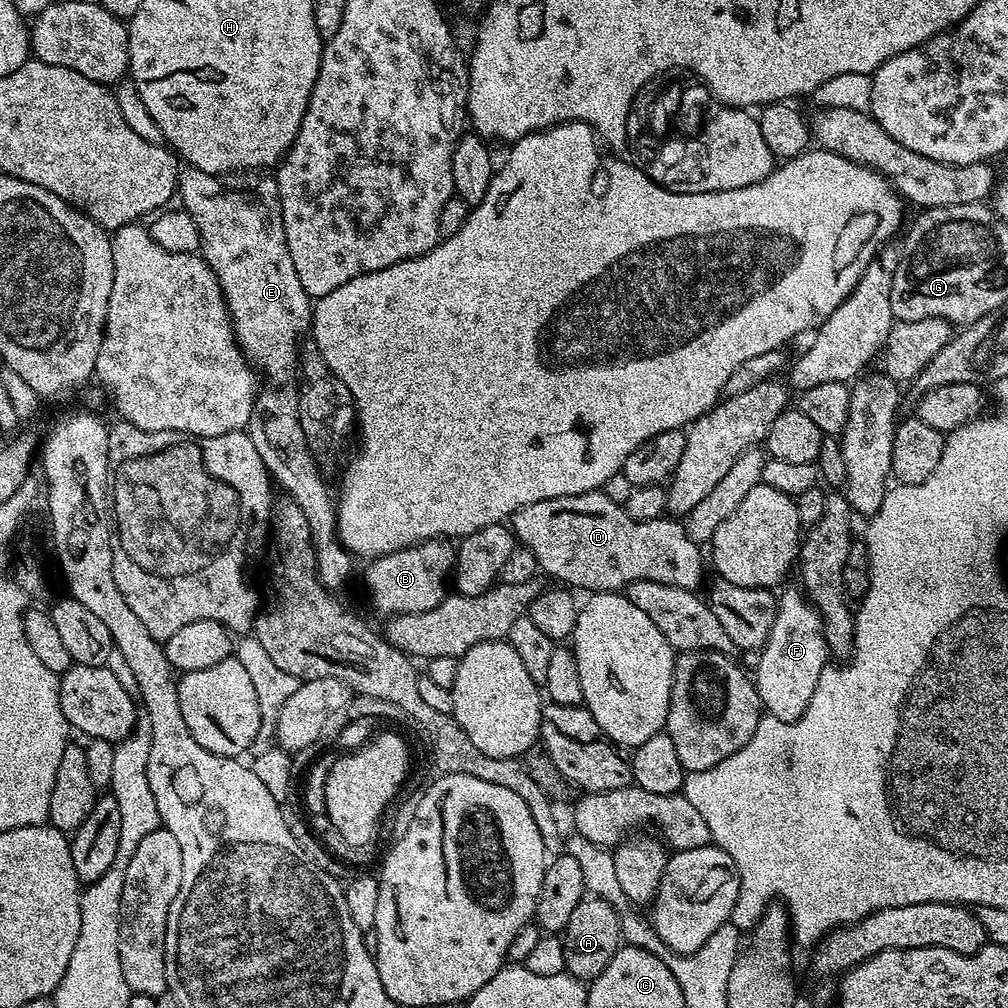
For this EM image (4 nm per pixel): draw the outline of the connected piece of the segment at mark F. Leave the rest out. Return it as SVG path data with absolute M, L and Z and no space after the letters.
M799 587L787 588L783 589L784 593L779 593L770 638L764 643L764 647L759 649L760 661L756 664L756 672L754 671L754 683L763 711L784 724L794 724L798 718L802 718L806 706L810 706L810 698L814 698L814 690L818 690L818 678L822 678L822 670L829 663L830 653L824 637L824 623L820 621L820 611Z

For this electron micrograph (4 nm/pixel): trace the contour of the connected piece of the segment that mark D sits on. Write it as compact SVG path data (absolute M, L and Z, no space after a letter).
M602 490L530 502L530 506L522 506L513 514L510 527L517 541L528 548L530 554L534 554L534 558L540 563L540 572L545 577L553 576L556 579L553 581L573 589L585 588L585 593L588 594L620 592L639 580L662 582L666 586L678 586L682 590L696 590L704 580L705 553L704 556L700 553L701 545L690 539L679 519L636 521L627 516L621 505L610 502L610 498L606 498Z

